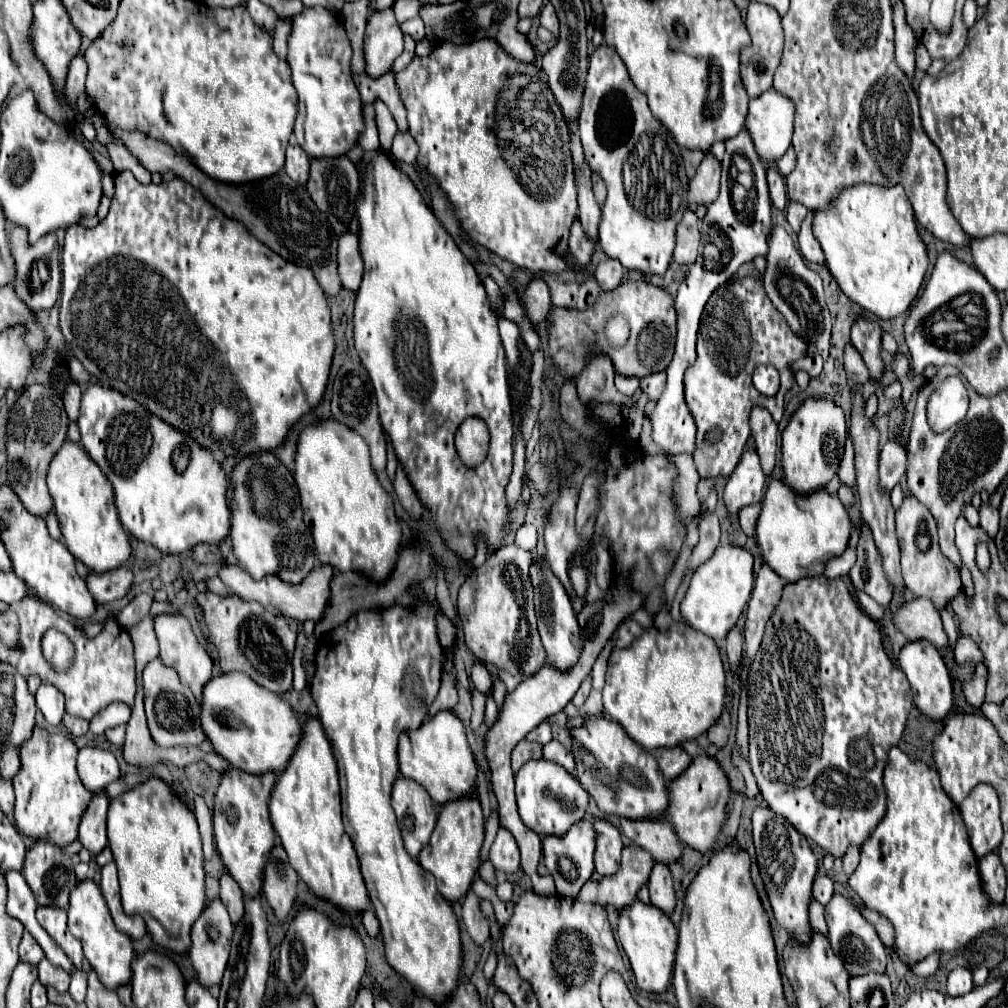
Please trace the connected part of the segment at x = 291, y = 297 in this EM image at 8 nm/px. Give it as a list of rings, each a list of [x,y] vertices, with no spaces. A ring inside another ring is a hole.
[[[120,172],[114,176],[114,198],[110,202],[110,212],[94,228],[84,228],[80,224],[70,226],[64,238],[62,250],[62,298],[60,298],[60,328],[74,354],[84,368],[96,376],[104,386],[130,396],[140,406],[148,408],[154,416],[168,422],[176,430],[194,438],[200,446],[210,452],[222,452],[224,456],[246,456],[256,450],[274,450],[288,434],[290,426],[308,410],[318,406],[324,396],[328,372],[334,354],[334,338],[330,328],[330,308],[326,296],[306,268],[298,268],[286,262],[276,252],[270,252],[260,240],[248,236],[246,228],[238,220],[230,220],[224,212],[214,208],[194,186],[174,178],[174,182],[162,184],[140,184],[132,172]],[[230,408],[232,424],[218,424],[220,410]]]

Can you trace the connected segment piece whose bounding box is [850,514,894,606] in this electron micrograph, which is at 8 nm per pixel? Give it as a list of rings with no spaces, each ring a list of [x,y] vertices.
[[[862,514],[858,516],[858,522],[854,524],[854,528],[860,532],[860,536],[858,536],[858,546],[856,546],[858,560],[854,568],[850,570],[850,578],[856,588],[864,590],[880,606],[888,606],[894,596],[894,586],[888,580],[886,572],[882,570],[882,556],[872,538],[872,530],[868,522],[862,518]]]

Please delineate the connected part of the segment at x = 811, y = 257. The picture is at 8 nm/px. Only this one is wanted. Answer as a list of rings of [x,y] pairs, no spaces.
[[[808,214],[806,220],[802,222],[802,230],[798,234],[798,248],[808,262],[824,264],[824,252],[812,234],[812,220],[814,220],[814,214]]]

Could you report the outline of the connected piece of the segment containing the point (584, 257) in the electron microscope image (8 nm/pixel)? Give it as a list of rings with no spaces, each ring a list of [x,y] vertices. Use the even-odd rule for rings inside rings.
[[[576,220],[572,224],[572,234],[570,234],[570,252],[576,256],[578,266],[584,270],[590,260],[592,260],[592,252],[594,252],[594,244],[590,244],[582,232],[580,220]]]

